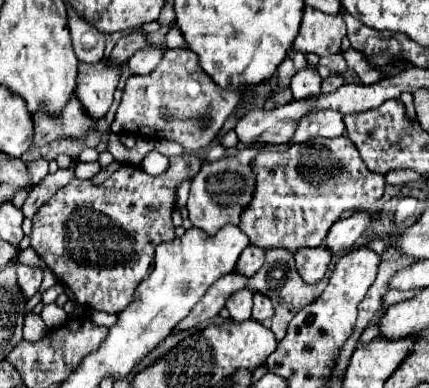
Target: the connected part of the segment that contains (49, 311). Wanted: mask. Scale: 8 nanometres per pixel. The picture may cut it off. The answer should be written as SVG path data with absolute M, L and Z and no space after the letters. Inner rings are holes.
M55 303L45 305L45 307L43 307L43 311L41 311L41 317L43 317L49 330L57 327L59 328L61 325L65 325L68 321L67 313L65 313L59 305L55 305Z

